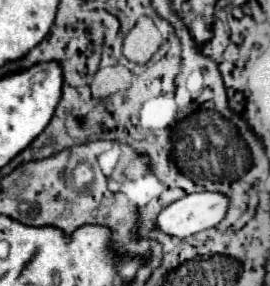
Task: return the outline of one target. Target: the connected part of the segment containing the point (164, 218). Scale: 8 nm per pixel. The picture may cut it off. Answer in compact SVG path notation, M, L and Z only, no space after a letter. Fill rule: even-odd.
M198 191L168 205L156 219L158 229L174 237L190 237L218 225L228 213L230 201L220 191Z

